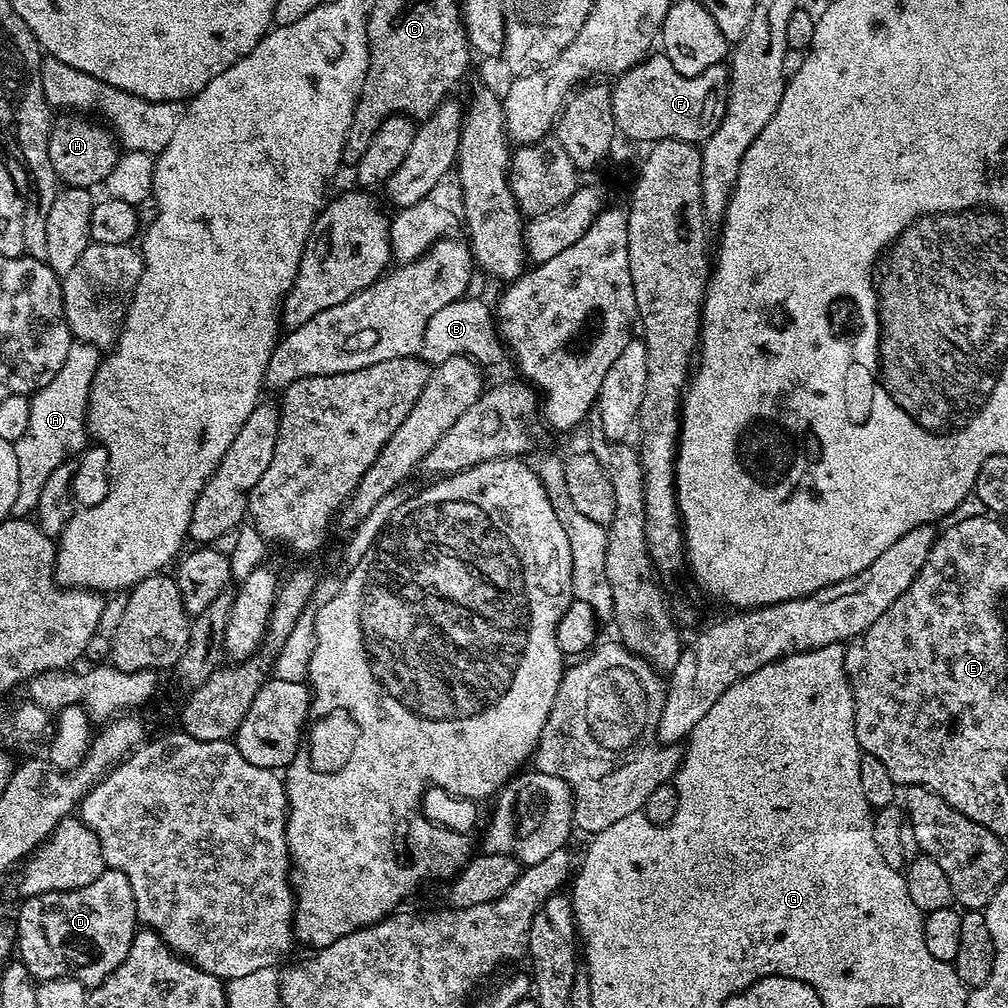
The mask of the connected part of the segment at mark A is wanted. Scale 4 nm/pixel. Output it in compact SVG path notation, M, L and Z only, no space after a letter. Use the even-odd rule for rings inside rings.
M74 342L66 354L66 362L62 362L62 370L46 382L30 397L30 422L26 425L26 434L14 441L16 445L16 461L18 462L18 498L14 498L12 516L24 518L35 513L38 504L38 494L42 494L42 486L46 486L46 478L62 466L64 460L73 459L84 448L84 443L89 443L88 434L88 399L90 386L94 382L94 374L98 370L102 359L101 349L87 343Z

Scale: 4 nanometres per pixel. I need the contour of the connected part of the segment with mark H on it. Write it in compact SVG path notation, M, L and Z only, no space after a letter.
M64 114L52 125L48 139L50 146L50 166L54 166L56 177L61 185L69 188L87 188L89 190L103 185L104 180L114 170L118 145L116 137L103 123L80 114Z

